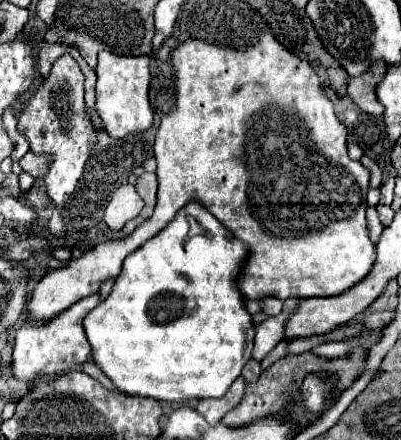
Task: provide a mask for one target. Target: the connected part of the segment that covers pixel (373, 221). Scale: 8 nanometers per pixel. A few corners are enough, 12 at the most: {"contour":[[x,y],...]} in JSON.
{"contour":[[377,207],[367,209],[367,225],[371,227],[371,239],[377,243],[381,225]]}

